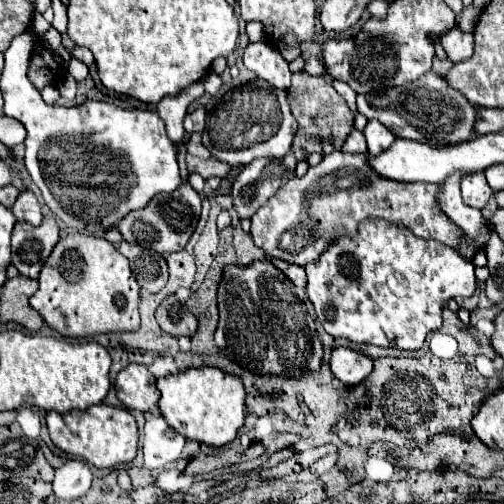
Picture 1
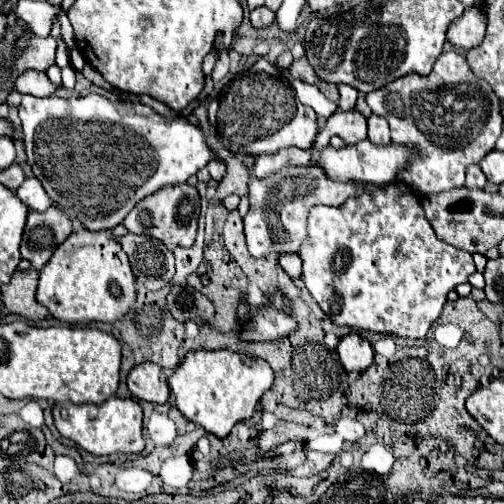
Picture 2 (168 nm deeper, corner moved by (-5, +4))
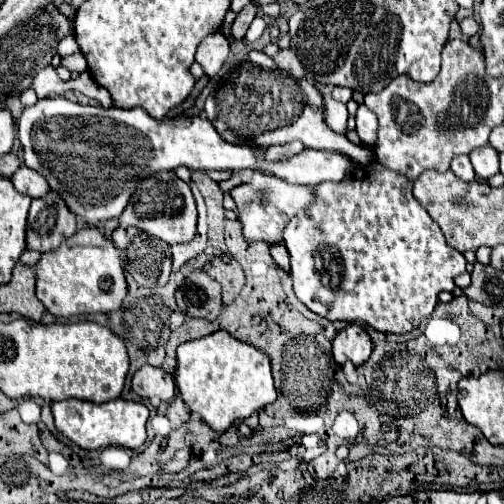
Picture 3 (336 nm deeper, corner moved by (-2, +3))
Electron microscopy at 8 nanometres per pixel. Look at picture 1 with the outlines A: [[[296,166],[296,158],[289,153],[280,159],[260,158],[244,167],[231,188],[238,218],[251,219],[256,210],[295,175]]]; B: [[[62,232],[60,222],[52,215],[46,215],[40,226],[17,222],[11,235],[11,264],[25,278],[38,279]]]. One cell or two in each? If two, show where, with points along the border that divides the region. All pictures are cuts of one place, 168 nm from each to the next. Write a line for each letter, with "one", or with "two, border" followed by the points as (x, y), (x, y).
A: one
B: one

